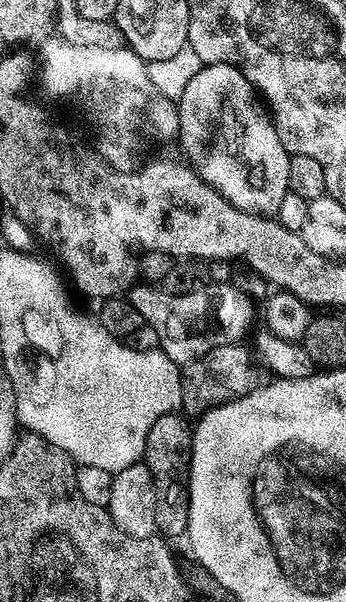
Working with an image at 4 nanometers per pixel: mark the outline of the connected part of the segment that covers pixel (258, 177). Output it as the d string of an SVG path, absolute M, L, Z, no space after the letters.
M204 65L203 68L197 71L197 75L193 75L193 79L189 79L189 83L185 86L185 91L179 96L177 108L179 110L179 135L177 141L178 144L183 144L183 149L187 152L188 157L186 157L186 160L189 162L191 168L199 174L199 178L209 187L216 189L230 205L237 207L245 213L255 213L258 215L278 214L281 201L289 190L289 163L291 162L291 154L285 151L285 147L281 147L281 139L277 139L277 131L271 121L270 112L265 108L264 102L257 96L257 90L251 86L249 79L245 79L243 72L232 65Z

